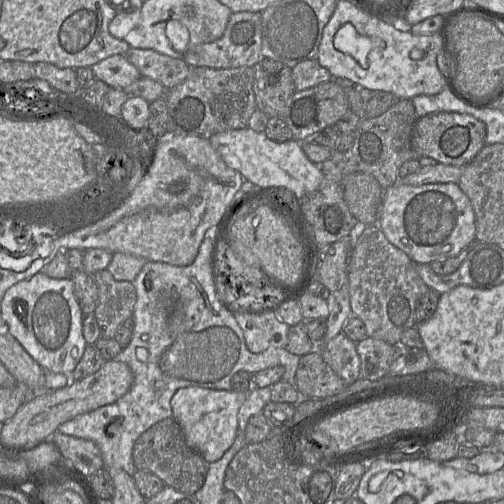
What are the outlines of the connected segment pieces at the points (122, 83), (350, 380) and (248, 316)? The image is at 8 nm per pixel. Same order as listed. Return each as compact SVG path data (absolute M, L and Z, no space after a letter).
M125 55L110 56L91 68L96 79L118 89L127 88L141 77L139 70Z
M340 333L324 343L321 357L347 385L353 384L360 378L360 358L356 343L345 334Z
M274 311L233 313L233 316L243 331L250 352L261 353L269 348L285 349L290 327Z

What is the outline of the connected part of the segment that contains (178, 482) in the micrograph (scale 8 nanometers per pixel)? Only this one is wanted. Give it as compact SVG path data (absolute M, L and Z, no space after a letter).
M173 417L151 426L137 439L133 446L132 459L137 470L154 474L167 487L187 495L194 495L201 489L210 464L186 444L181 428Z

